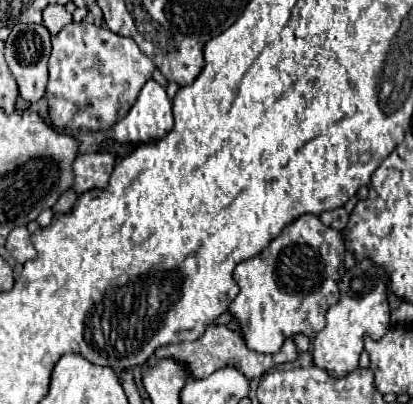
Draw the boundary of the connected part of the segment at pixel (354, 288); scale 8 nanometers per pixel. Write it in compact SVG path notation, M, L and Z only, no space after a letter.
M363 259L343 275L339 289L341 299L327 311L327 323L313 341L315 365L329 371L333 377L341 377L357 369L365 335L371 339L381 339L389 329L389 273L385 267L377 267L371 259Z

